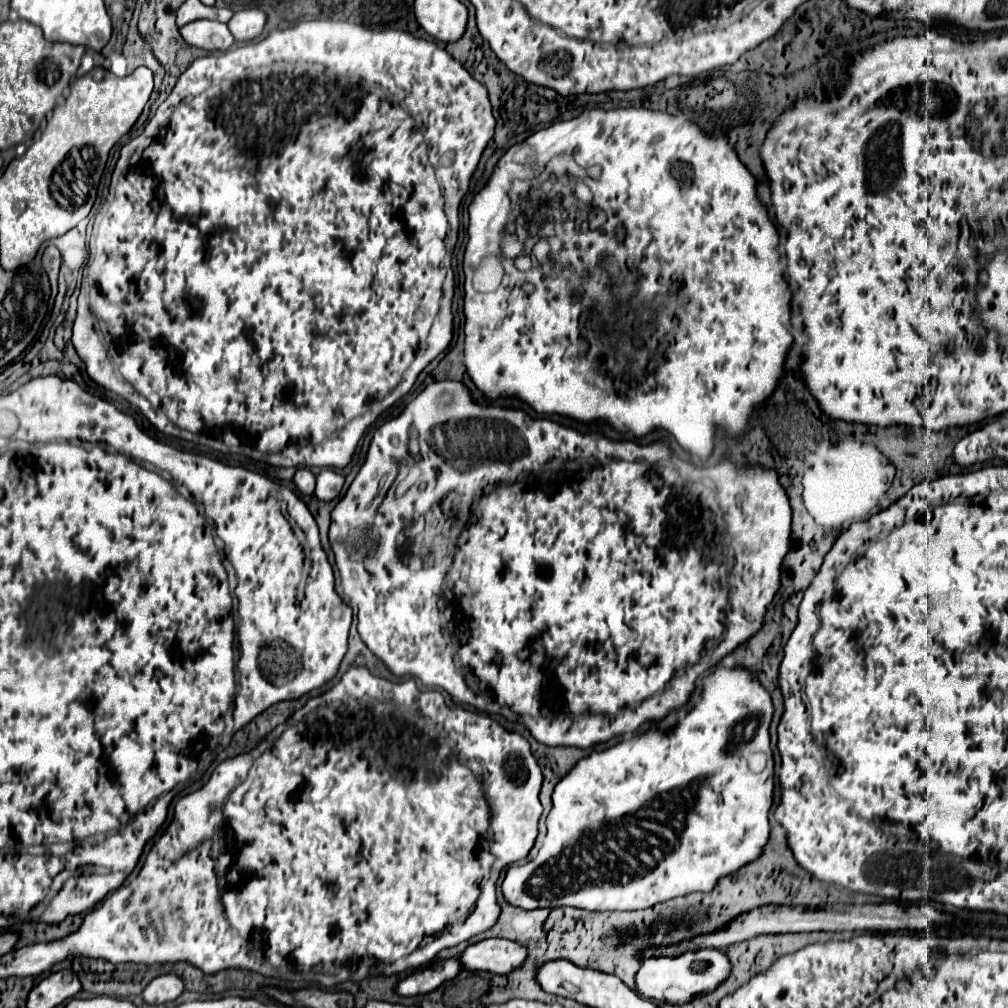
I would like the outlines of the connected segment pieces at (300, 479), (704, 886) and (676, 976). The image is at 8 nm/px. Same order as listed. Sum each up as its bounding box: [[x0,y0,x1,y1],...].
[[293,468,315,494],[503,668,773,912],[635,948,731,1004]]

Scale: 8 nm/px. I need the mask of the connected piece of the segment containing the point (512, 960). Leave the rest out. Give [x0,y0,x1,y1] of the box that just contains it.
[461,938,529,974]

